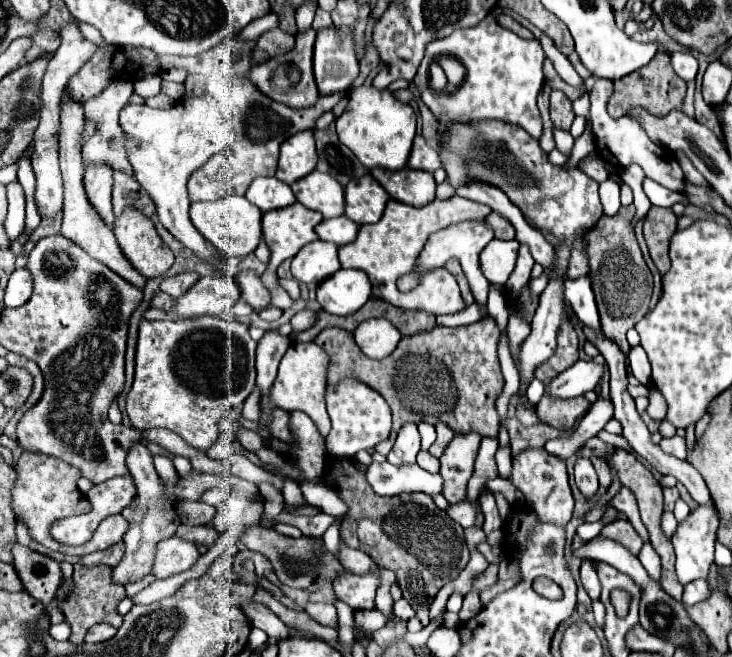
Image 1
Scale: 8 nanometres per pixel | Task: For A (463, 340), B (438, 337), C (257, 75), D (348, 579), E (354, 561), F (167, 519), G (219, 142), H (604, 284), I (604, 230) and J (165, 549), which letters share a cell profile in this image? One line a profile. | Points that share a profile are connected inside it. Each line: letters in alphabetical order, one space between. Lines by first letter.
A B
C
D
E
F
G
H I
J

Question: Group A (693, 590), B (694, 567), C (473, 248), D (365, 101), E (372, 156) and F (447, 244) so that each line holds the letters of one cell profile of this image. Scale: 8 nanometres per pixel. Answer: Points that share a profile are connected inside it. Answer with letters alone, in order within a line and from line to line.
A
B
C F
D E

